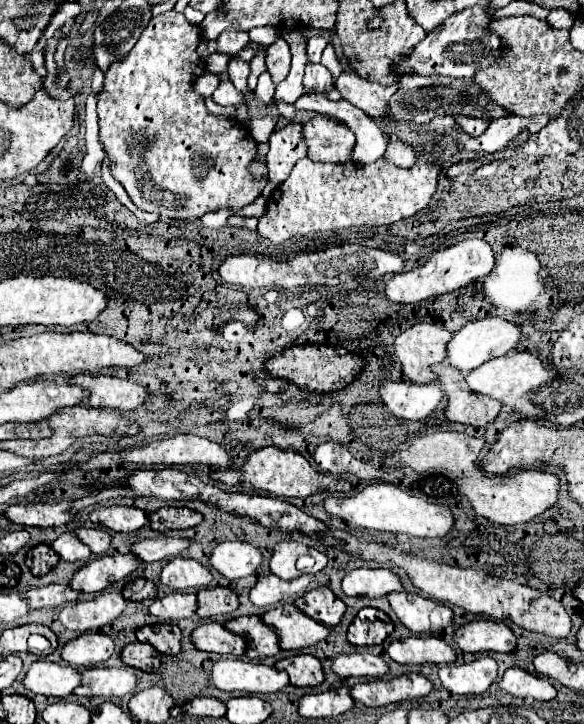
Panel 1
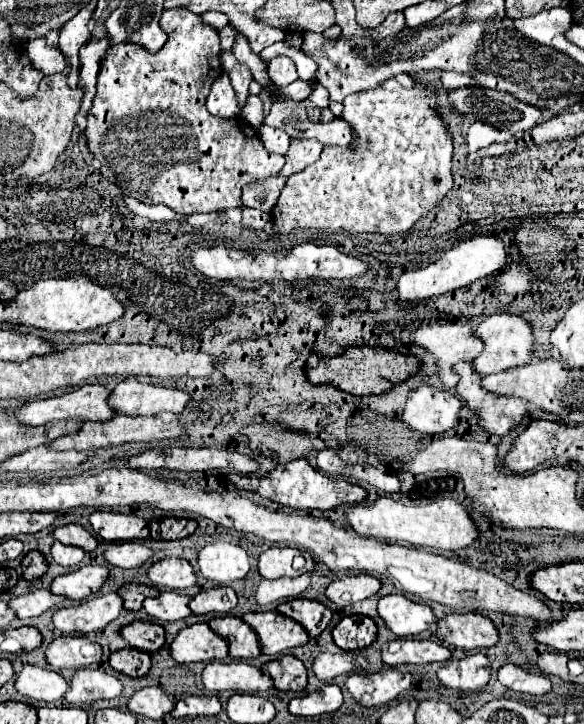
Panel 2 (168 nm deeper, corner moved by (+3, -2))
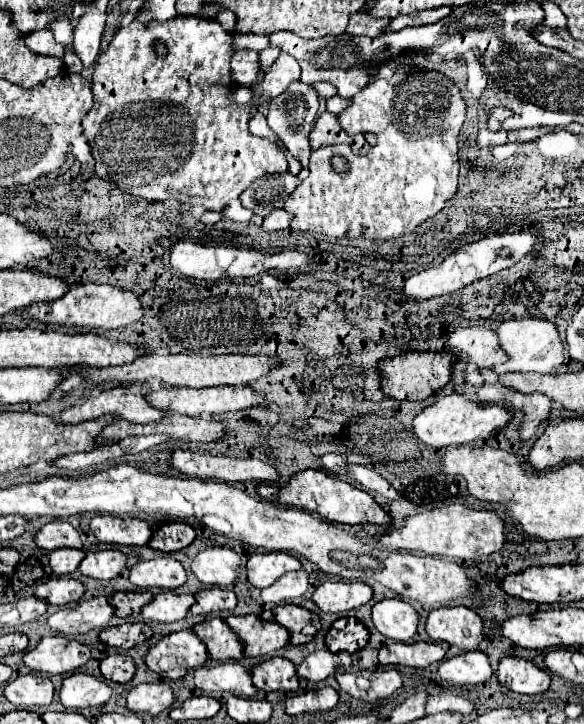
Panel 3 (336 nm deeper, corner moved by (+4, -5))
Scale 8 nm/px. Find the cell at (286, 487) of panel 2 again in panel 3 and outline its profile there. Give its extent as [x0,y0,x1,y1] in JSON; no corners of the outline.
[276,470,392,526]

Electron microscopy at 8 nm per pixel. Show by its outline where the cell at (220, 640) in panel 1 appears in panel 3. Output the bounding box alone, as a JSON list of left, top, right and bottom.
[144,630,208,678]

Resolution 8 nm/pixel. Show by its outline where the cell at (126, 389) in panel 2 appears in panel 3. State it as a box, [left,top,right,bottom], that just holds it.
[146,386,264,416]

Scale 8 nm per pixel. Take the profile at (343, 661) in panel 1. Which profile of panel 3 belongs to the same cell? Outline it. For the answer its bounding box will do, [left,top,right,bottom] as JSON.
[296,650,350,682]

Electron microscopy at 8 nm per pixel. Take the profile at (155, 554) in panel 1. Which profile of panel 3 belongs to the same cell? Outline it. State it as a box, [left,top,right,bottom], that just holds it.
[78,550,126,580]

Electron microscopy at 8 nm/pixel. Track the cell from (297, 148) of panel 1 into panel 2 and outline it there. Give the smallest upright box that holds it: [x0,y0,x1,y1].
[279,139,323,177]

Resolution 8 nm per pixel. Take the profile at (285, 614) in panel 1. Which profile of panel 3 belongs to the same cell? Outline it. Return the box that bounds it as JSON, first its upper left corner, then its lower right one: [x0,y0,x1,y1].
[224,614,290,656]

